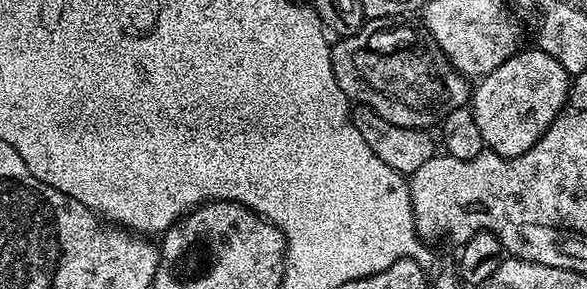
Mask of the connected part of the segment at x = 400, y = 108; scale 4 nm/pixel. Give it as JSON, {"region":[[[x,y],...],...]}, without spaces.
{"region":[[[385,18],[364,21],[363,27],[357,33],[348,38],[339,38],[331,47],[333,76],[337,76],[341,92],[345,92],[345,96],[352,103],[373,108],[373,112],[389,120],[389,124],[405,128],[431,128],[434,122],[435,125],[442,123],[443,117],[449,112],[468,105],[468,79],[448,62],[437,43],[431,41],[430,37],[422,33],[414,34],[403,26],[395,26],[392,30],[387,26],[390,25]]]}

